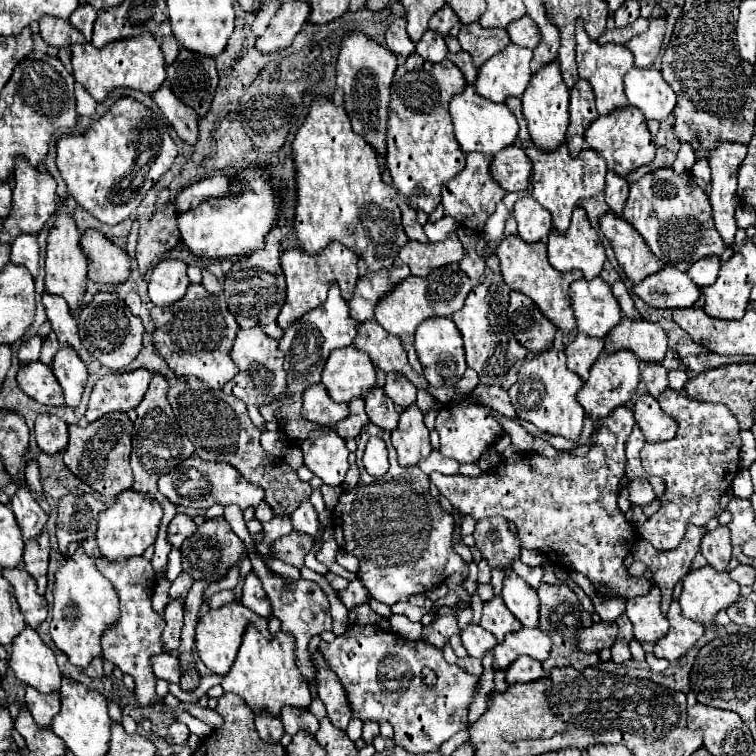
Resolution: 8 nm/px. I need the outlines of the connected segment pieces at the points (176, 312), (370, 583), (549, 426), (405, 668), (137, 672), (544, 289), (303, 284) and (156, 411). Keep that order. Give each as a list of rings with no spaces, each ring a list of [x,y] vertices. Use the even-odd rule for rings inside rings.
[[[191,283],[183,299],[171,307],[153,307],[149,315],[155,327],[151,333],[151,345],[175,375],[195,375],[213,389],[221,389],[235,377],[237,365],[229,353],[239,325],[219,295],[209,293],[203,285]]]
[[[373,423],[363,427],[357,445],[365,449],[371,435],[377,435],[387,443],[391,467],[381,479],[361,471],[357,487],[341,495],[331,513],[337,545],[359,559],[361,581],[377,601],[387,605],[425,593],[453,573],[461,573],[461,577],[467,579],[465,561],[451,547],[453,515],[431,497],[429,477],[417,467],[399,467],[391,447],[391,433],[381,431],[381,427]]]
[[[547,349],[533,359],[519,361],[519,377],[513,389],[509,391],[511,403],[517,415],[533,423],[539,431],[549,435],[561,435],[579,445],[583,429],[583,407],[577,403],[575,395],[583,387],[583,381],[577,373],[569,371],[565,365],[565,353],[557,349]]]
[[[349,625],[347,633],[335,641],[321,641],[319,653],[343,683],[353,715],[361,721],[389,721],[395,729],[395,745],[413,755],[439,751],[447,739],[469,727],[467,711],[479,677],[469,675],[457,665],[449,665],[439,649],[421,639],[409,641],[379,625]],[[423,667],[435,671],[437,681],[433,685],[423,681]]]
[[[103,557],[95,559],[97,569],[113,583],[119,599],[121,599],[121,619],[117,625],[113,625],[109,631],[105,631],[101,645],[103,645],[103,657],[115,663],[123,673],[131,675],[135,681],[135,705],[149,707],[155,703],[163,703],[163,699],[155,693],[155,681],[157,677],[153,675],[151,669],[151,657],[163,653],[163,643],[161,643],[161,633],[165,629],[165,621],[161,615],[157,615],[151,609],[151,595],[155,589],[155,571],[151,561],[143,557],[133,557],[123,563],[117,561],[107,561]]]
[[[521,237],[503,239],[501,245],[497,247],[497,257],[501,261],[503,279],[511,289],[527,295],[557,329],[573,331],[577,327],[577,321],[569,303],[569,287],[573,281],[583,279],[581,271],[561,273],[553,269],[547,261],[547,247],[543,243],[525,243]]]
[[[331,243],[331,247],[325,247],[315,257],[307,255],[301,249],[289,249],[281,257],[281,267],[283,267],[283,275],[287,279],[287,301],[277,317],[277,323],[281,325],[281,329],[287,329],[291,323],[301,319],[301,315],[311,311],[313,307],[321,307],[321,303],[325,303],[325,299],[327,299],[327,291],[329,291],[331,283],[337,283],[341,289],[341,297],[345,301],[349,301],[353,297],[353,287],[359,279],[357,255],[353,251],[349,251],[347,247],[341,247],[341,243]]]
[[[153,375],[149,389],[145,393],[143,403],[137,407],[137,421],[135,421],[135,431],[133,431],[133,451],[131,451],[131,469],[135,475],[135,483],[133,483],[133,491],[149,495],[153,501],[157,501],[163,507],[163,529],[167,529],[167,525],[171,523],[171,519],[175,517],[175,505],[169,503],[169,499],[165,499],[159,489],[157,489],[157,479],[169,471],[173,471],[173,467],[177,467],[177,463],[189,459],[195,451],[193,443],[181,435],[175,427],[175,417],[171,411],[171,405],[167,401],[167,389],[169,383],[165,377],[161,375]]]

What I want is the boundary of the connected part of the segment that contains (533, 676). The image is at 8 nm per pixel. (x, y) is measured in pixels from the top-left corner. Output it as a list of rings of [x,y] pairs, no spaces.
[[[519,657],[509,669],[507,669],[507,685],[513,685],[513,683],[531,683],[531,681],[537,681],[537,679],[543,679],[547,673],[543,671],[541,663],[537,663],[535,659],[529,659],[529,657]]]

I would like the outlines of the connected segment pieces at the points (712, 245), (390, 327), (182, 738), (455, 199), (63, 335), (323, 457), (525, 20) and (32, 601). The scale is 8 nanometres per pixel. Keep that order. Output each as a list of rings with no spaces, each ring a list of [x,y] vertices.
[[[659,169],[633,183],[623,219],[641,233],[655,257],[679,271],[687,271],[697,259],[719,255],[725,249],[713,223],[709,197],[689,173],[675,175],[673,169]]]
[[[459,263],[435,269],[425,279],[421,279],[421,277],[407,277],[385,299],[381,299],[381,303],[377,305],[375,321],[385,331],[389,331],[391,335],[397,335],[397,337],[413,335],[417,325],[423,323],[425,319],[429,319],[429,317],[451,317],[455,311],[459,311],[463,307],[463,303],[465,303],[465,299],[467,299],[471,289],[473,289],[473,283],[461,271]]]
[[[177,721],[169,725],[167,735],[165,735],[167,743],[171,743],[171,745],[183,745],[187,741],[187,737],[189,737],[189,729],[183,723],[177,723]]]
[[[467,153],[467,167],[457,177],[453,177],[443,185],[445,215],[451,215],[461,227],[475,231],[477,235],[481,235],[487,217],[495,211],[495,205],[505,197],[505,191],[501,191],[501,187],[493,181],[489,173],[489,165],[491,165],[489,155]]]
[[[45,293],[43,295],[43,305],[47,309],[47,317],[49,317],[49,323],[51,323],[51,329],[55,331],[59,343],[65,347],[73,347],[77,351],[77,355],[83,359],[83,363],[87,363],[87,367],[91,365],[93,357],[85,351],[85,347],[81,345],[79,341],[79,333],[77,333],[77,321],[75,317],[71,315],[67,303],[55,295],[49,295]]]
[[[329,429],[313,431],[309,439],[301,445],[301,449],[309,471],[317,475],[325,485],[335,487],[343,483],[349,469],[349,451],[345,447],[345,439],[341,439],[335,431]]]
[[[527,15],[509,23],[507,25],[507,33],[511,37],[511,43],[519,45],[519,47],[529,47],[535,49],[537,41],[541,41],[541,31],[535,27],[533,19],[529,19]]]
[[[3,569],[3,577],[13,585],[13,593],[19,605],[19,611],[25,617],[25,625],[37,629],[47,619],[47,601],[35,589],[33,577],[25,569]]]

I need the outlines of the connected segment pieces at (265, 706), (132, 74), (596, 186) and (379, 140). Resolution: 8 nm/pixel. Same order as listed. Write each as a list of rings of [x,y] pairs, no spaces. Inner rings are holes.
[[[249,627],[243,635],[243,643],[241,643],[241,649],[237,653],[237,659],[231,667],[231,671],[225,675],[223,679],[223,689],[229,691],[229,693],[235,693],[239,695],[253,713],[261,713],[261,711],[267,711],[269,715],[273,717],[279,717],[281,715],[281,707],[289,705],[289,707],[297,707],[297,709],[307,709],[311,705],[311,693],[309,693],[309,687],[307,687],[307,681],[305,677],[299,673],[297,665],[295,665],[295,641],[291,639],[291,635],[279,631],[271,641],[265,639],[255,627]]]
[[[151,33],[139,35],[135,39],[115,41],[101,49],[91,47],[91,43],[73,45],[71,51],[73,51],[71,65],[73,65],[75,81],[81,83],[85,87],[85,91],[99,103],[103,103],[111,95],[113,89],[129,87],[129,89],[137,89],[137,91],[151,95],[151,91],[157,91],[161,87],[161,83],[165,81],[163,53]]]
[[[561,145],[553,153],[543,153],[537,147],[527,147],[527,157],[533,161],[533,193],[531,197],[541,203],[547,211],[553,215],[553,227],[561,231],[561,235],[569,229],[571,223],[571,211],[583,201],[597,197],[605,189],[605,175],[607,165],[597,155],[597,151],[583,149],[577,159],[571,159],[567,153],[567,147]]]
[[[351,33],[343,39],[341,53],[337,59],[337,87],[345,93],[345,111],[351,119],[353,131],[361,135],[375,153],[385,159],[385,131],[387,131],[387,115],[389,115],[389,99],[391,99],[391,79],[397,69],[397,57],[369,41],[363,33]]]

